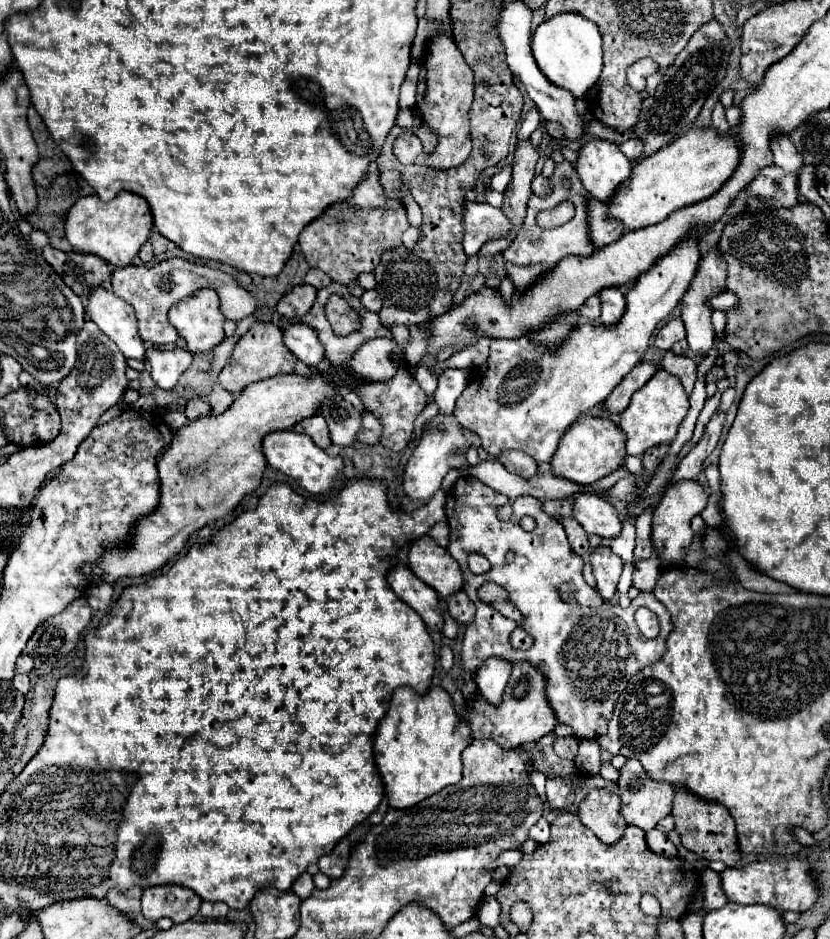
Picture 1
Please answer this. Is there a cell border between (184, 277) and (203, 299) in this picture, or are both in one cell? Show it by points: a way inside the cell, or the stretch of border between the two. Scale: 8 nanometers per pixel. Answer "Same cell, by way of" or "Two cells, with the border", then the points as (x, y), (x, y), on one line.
Two cells, with the border (178, 337), (177, 330), (168, 322), (169, 309), (177, 301), (190, 297), (199, 289), (212, 289), (219, 294)

